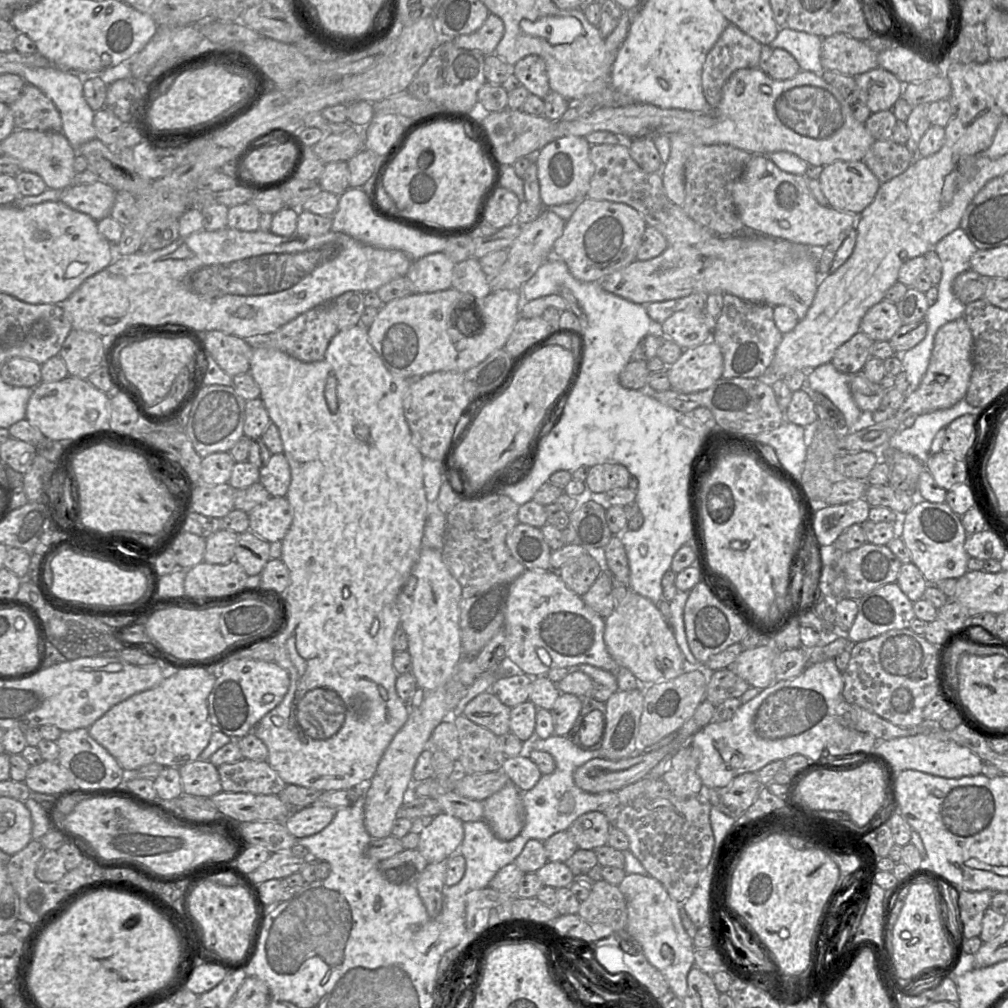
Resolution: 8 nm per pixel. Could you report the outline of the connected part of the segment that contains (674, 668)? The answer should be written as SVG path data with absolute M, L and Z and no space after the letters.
M631 590L605 618L604 643L611 657L630 670L642 686L674 679L684 671L684 656L671 626L652 601Z

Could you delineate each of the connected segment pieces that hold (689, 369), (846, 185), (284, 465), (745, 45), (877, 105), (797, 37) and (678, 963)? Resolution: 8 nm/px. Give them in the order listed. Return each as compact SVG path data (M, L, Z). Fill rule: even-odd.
M711 339L696 347L683 349L679 359L667 366L670 386L683 393L708 389L722 378L723 354Z
M863 160L825 166L819 183L830 207L854 215L860 215L872 203L881 185Z
M283 453L271 455L268 463L259 469L259 482L271 496L285 497L291 481L291 471Z
M729 24L708 52L702 69L702 88L710 109L719 104L722 89L728 78L738 69L758 67L762 52L759 41L740 30L736 25Z
M879 66L856 76L856 83L858 101L872 113L892 110L904 87L892 72Z
M785 26L780 27L776 38L769 45L772 48L783 48L790 52L797 60L801 70L822 73L822 41L823 37Z
M627 874L618 886L627 903L626 932L642 947L647 961L665 977L669 989L679 999L687 995L687 975L694 967L695 947L693 938L686 932L681 921L681 905L670 897L663 885L655 878L647 875Z

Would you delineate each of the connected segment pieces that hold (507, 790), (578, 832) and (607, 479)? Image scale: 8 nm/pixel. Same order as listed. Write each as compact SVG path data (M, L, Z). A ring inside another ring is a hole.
M508 782L483 801L483 820L500 840L512 840L524 827L522 793L513 783Z
M591 811L579 816L567 831L579 849L595 850L607 845L610 827L604 813Z
M604 463L589 468L585 485L591 492L606 493L616 488L628 487L631 474L619 463Z

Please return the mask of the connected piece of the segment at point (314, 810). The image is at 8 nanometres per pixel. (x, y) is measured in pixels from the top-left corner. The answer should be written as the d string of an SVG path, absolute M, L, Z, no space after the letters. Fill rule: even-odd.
M326 805L292 809L284 825L295 838L310 836L323 830L333 820L336 810Z

